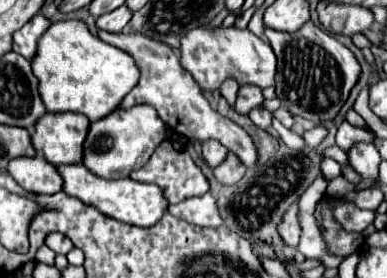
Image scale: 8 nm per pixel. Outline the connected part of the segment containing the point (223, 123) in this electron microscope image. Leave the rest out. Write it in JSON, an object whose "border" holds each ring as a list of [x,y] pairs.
{"border":[[[98,32],[98,36],[124,50],[126,54],[130,54],[140,70],[140,80],[138,84],[124,96],[124,100],[118,104],[118,108],[132,108],[136,104],[148,104],[152,108],[156,108],[158,116],[162,118],[162,122],[172,128],[174,132],[182,134],[188,140],[208,140],[208,138],[216,138],[220,140],[228,150],[232,150],[240,162],[244,166],[256,166],[258,162],[258,148],[254,144],[254,140],[250,138],[250,134],[240,128],[236,122],[232,122],[230,118],[218,114],[216,110],[210,108],[208,100],[204,98],[200,86],[196,84],[196,80],[180,66],[180,58],[176,56],[176,52],[166,46],[160,44],[148,36],[142,34],[110,34],[110,32]]]}

